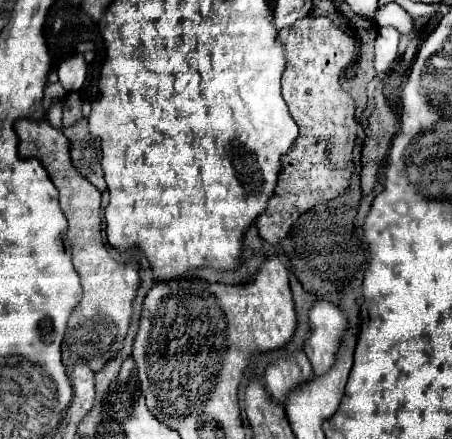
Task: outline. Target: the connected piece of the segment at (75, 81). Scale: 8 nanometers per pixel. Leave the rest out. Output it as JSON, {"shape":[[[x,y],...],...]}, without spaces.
{"shape":[[[74,55],[58,63],[58,77],[64,89],[78,91],[86,79],[86,61],[84,55]]]}

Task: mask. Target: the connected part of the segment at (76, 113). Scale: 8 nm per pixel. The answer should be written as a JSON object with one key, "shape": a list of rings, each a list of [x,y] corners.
{"shape":[[[70,93],[68,99],[64,101],[64,121],[62,121],[64,127],[70,127],[70,125],[74,125],[76,121],[82,119],[82,111],[80,111],[80,107],[82,107],[80,93]]]}

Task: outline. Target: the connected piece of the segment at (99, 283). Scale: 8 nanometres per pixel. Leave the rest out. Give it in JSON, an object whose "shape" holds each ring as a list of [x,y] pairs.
{"shape":[[[20,121],[16,129],[20,157],[36,157],[48,171],[52,183],[60,191],[60,207],[68,219],[68,239],[72,243],[72,263],[82,279],[84,297],[74,309],[64,337],[62,359],[66,367],[74,363],[86,363],[94,373],[102,371],[106,361],[114,359],[128,335],[132,319],[132,303],[140,285],[136,259],[120,263],[112,257],[102,241],[102,219],[100,219],[100,191],[84,179],[70,163],[70,143],[56,131],[48,121]]]}

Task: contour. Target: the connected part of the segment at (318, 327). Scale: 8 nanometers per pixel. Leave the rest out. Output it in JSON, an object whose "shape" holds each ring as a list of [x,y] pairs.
{"shape":[[[328,301],[314,303],[310,309],[310,333],[304,343],[314,375],[330,369],[334,355],[338,355],[338,343],[342,343],[342,335],[346,335],[346,327],[350,327],[350,321],[340,307]]]}

